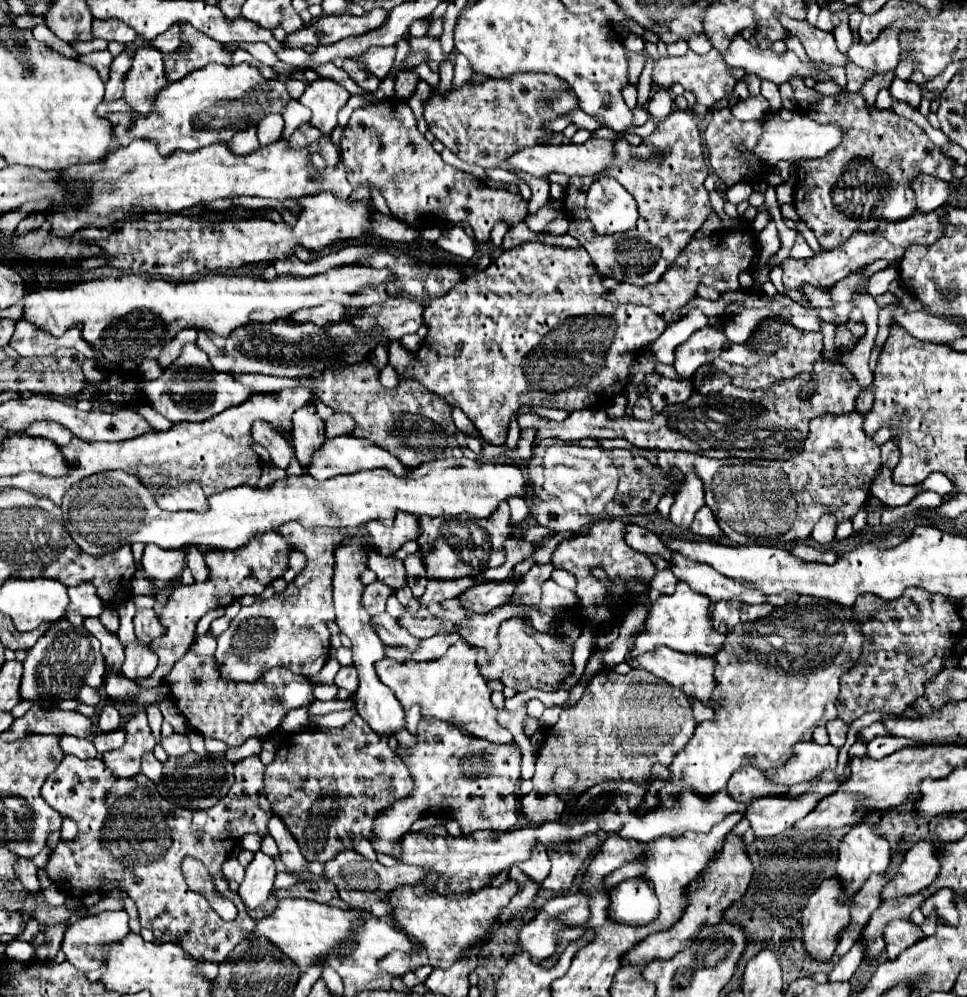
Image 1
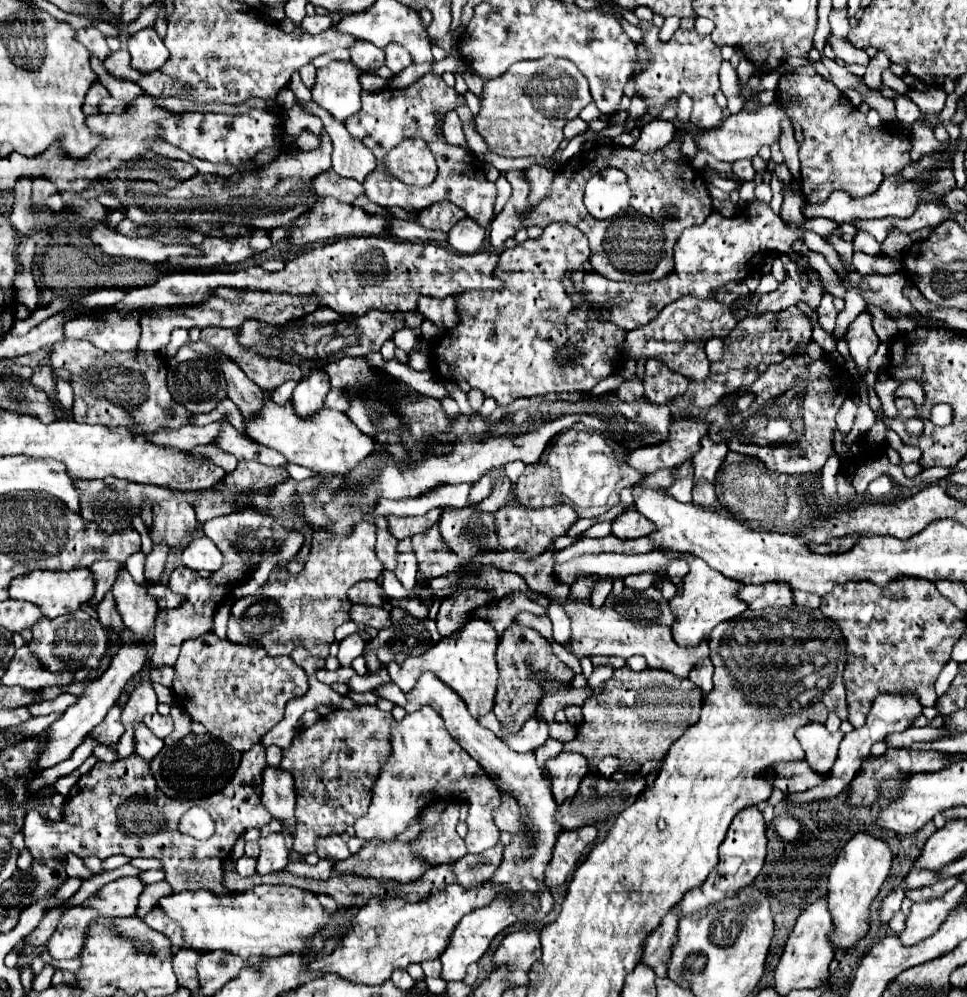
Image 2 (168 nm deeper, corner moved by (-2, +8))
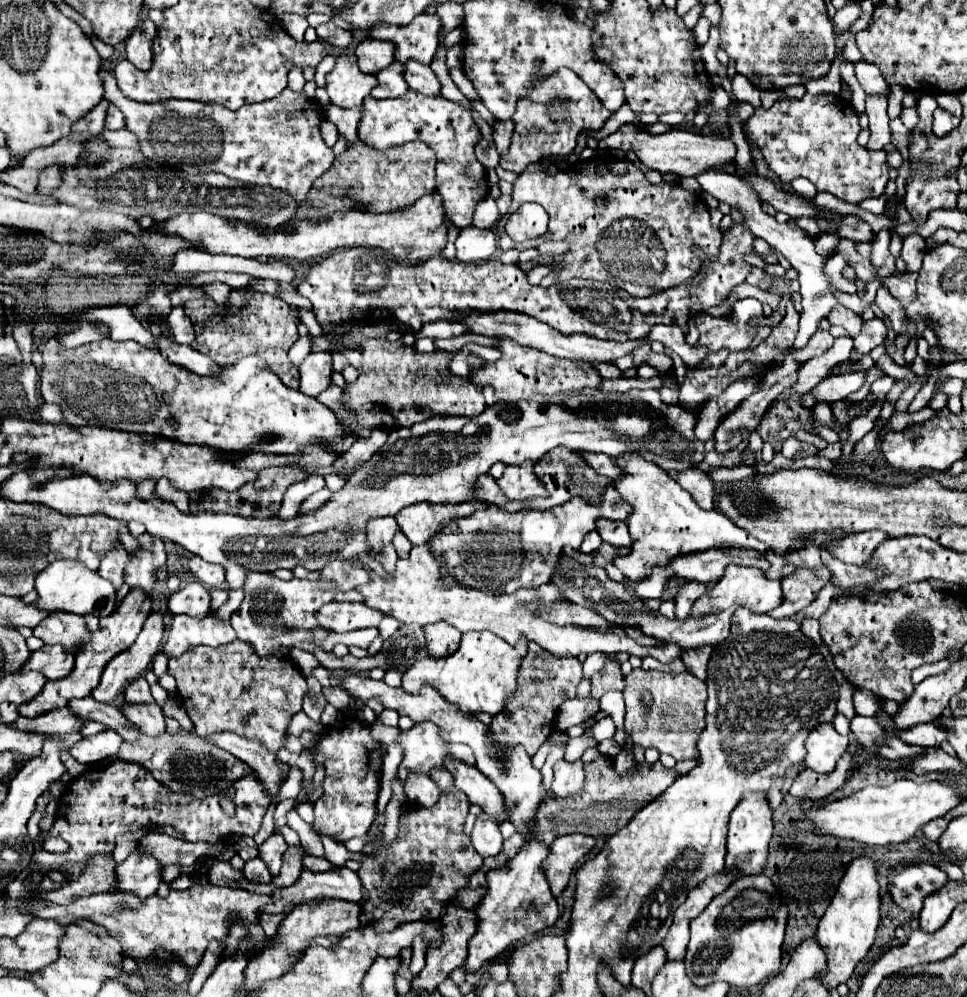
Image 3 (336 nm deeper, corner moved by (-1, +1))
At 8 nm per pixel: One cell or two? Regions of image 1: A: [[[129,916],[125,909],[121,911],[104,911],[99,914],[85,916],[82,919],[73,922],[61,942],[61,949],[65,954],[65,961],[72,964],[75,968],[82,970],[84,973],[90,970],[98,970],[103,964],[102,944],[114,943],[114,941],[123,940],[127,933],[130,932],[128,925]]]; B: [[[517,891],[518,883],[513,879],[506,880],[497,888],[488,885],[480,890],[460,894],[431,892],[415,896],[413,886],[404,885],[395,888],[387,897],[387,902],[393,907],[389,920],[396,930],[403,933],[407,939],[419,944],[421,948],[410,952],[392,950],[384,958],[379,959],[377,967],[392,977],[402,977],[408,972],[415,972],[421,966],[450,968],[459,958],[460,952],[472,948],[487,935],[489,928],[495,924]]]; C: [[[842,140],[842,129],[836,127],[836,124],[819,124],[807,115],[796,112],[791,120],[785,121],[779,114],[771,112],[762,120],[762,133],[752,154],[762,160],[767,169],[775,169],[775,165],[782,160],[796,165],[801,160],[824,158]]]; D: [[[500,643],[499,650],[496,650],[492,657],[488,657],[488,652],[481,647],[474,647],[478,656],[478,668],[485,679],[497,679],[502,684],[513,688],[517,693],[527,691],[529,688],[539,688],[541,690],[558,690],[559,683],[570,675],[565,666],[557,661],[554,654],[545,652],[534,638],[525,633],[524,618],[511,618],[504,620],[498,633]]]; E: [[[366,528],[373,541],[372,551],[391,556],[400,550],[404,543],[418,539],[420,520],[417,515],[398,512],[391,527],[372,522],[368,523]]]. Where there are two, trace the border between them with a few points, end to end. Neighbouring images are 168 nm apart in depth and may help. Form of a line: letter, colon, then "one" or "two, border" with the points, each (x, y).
A: one
B: one
C: one
D: one
E: one

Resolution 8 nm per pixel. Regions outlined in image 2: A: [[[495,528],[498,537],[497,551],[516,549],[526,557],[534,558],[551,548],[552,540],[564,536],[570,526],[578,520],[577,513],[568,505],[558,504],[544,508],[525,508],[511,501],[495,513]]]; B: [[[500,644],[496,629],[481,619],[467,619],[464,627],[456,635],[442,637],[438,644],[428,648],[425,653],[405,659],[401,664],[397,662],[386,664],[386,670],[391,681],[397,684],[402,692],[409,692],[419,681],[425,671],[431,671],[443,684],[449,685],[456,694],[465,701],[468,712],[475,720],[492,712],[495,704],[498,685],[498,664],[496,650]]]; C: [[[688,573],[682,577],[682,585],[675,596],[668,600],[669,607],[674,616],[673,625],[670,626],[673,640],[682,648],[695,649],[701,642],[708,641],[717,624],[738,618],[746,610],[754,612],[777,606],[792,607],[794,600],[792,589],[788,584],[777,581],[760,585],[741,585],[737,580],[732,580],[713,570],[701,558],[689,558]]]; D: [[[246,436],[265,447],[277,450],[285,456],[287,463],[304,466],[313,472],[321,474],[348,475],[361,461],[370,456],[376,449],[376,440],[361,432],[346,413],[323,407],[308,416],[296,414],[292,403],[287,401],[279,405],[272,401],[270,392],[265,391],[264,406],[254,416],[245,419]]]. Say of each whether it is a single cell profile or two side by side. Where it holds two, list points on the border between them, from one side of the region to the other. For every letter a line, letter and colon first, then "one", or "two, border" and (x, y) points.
A: one
B: one
C: two, border (742, 585), (738, 589), (737, 595), (748, 607)
D: one

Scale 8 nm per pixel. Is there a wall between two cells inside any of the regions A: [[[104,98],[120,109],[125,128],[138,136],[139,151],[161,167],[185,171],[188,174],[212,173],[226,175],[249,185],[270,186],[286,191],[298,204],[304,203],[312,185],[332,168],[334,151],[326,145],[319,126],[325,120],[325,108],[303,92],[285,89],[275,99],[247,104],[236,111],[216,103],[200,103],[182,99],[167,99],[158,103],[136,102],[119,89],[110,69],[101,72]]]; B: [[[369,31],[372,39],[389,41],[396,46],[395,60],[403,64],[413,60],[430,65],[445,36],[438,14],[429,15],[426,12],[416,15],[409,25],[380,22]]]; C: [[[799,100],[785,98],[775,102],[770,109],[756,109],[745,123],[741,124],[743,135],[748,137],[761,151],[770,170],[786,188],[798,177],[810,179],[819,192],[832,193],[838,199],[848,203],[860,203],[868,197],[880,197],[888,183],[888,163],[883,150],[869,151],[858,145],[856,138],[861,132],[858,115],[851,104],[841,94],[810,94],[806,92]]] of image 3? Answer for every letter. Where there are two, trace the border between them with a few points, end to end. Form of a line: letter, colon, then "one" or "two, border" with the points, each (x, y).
A: one
B: one
C: one

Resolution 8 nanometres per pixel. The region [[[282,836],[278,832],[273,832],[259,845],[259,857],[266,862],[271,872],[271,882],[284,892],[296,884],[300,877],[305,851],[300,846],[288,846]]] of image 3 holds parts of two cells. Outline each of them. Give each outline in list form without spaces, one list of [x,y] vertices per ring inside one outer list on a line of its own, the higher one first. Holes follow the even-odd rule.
[[[273,832],[261,845],[259,845],[259,857],[266,862],[271,875],[280,874],[283,865],[284,854],[289,848],[284,837],[278,832]]]
[[[289,846],[287,853],[284,854],[283,865],[280,874],[272,876],[271,882],[284,892],[287,888],[296,884],[296,880],[302,872],[302,857],[305,851],[300,846]]]

